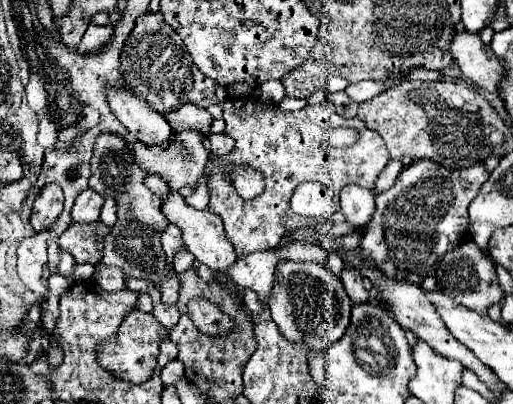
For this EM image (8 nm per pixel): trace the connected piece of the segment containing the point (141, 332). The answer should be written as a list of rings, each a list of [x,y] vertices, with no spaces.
[[[137,311],[137,314],[128,314],[119,325],[117,335],[97,345],[97,361],[113,375],[133,385],[139,385],[153,375],[159,357],[159,341],[163,337],[167,337],[167,331],[157,323],[157,319],[151,313]]]

